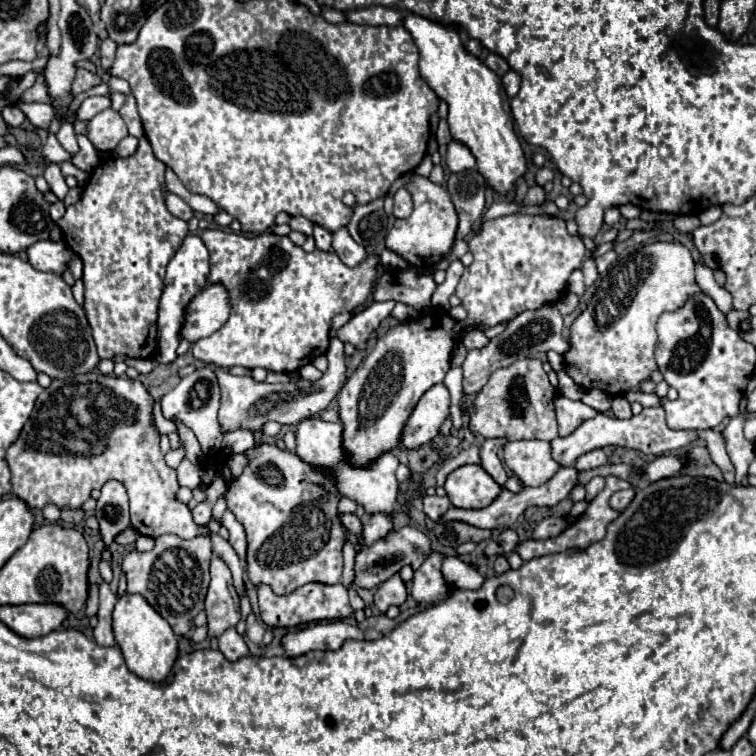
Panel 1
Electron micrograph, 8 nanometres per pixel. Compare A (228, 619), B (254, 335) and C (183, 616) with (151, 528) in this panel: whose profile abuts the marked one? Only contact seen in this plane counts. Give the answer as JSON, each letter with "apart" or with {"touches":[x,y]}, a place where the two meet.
{"A":{"touches":[230,574]},"B":"apart","C":{"touches":[189,538]}}

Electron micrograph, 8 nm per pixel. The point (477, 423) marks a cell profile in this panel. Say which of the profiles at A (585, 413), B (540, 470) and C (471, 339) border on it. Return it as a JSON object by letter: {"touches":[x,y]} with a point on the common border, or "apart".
{"A":{"touches":[557,427]},"B":{"touches":[529,439]},"C":"apart"}

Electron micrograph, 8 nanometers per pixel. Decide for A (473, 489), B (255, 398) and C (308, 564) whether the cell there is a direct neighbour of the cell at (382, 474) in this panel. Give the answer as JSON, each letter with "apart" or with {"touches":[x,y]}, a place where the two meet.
{"A":"apart","B":{"touches":[306,418]},"C":{"touches":[319,470]}}

